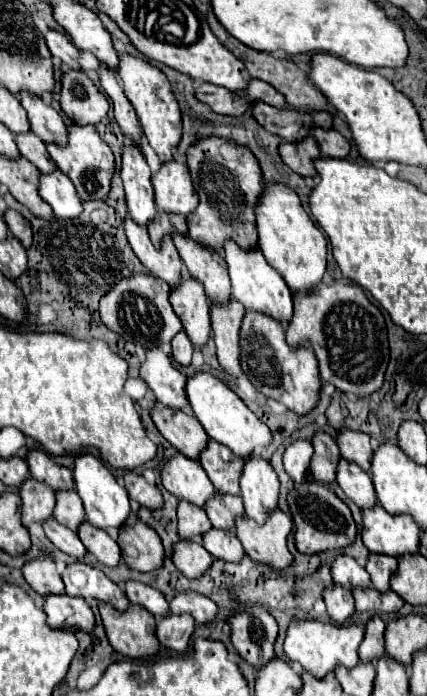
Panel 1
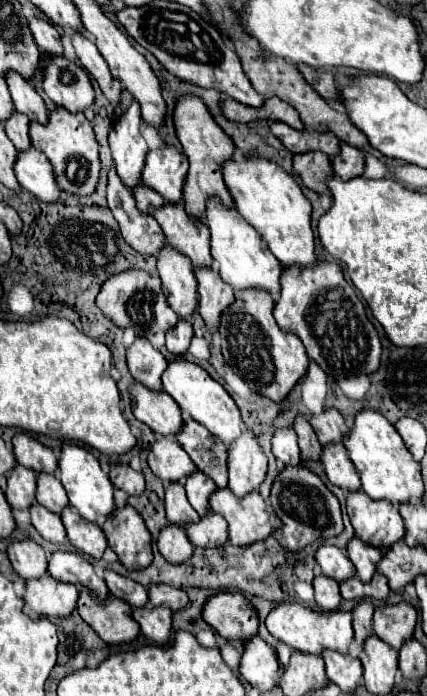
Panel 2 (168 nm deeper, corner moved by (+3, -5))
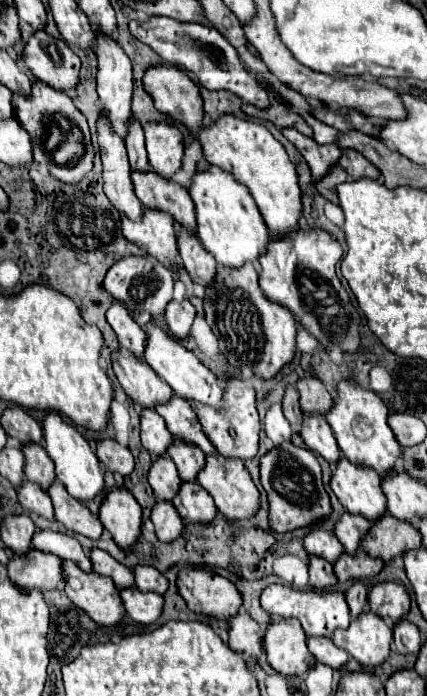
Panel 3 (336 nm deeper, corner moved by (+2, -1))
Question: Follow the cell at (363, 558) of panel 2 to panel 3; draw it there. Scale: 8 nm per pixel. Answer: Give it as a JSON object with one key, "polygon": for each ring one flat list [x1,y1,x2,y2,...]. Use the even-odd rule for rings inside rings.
{"polygon":[[344,514,336,528,334,528,334,534,338,536,338,540,342,542,342,546,346,548,348,554,356,554,360,544,362,544,362,538,368,534,370,530,370,522,366,522,366,518,358,518,354,514]]}

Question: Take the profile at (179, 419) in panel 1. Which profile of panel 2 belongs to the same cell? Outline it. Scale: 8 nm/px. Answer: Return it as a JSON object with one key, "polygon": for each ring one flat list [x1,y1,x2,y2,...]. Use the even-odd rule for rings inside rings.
{"polygon":[[139,382,129,386,131,408,139,422,145,422,155,434,175,436,181,430,181,410,165,390,149,390]]}

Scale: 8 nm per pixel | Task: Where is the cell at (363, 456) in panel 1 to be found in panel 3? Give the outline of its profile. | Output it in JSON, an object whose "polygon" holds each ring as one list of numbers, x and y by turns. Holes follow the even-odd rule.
{"polygon":[[306,374,304,378,300,378,298,382,298,392,300,392,300,406,304,414,326,414,330,410,330,406,334,404,330,392,324,388,324,384]]}

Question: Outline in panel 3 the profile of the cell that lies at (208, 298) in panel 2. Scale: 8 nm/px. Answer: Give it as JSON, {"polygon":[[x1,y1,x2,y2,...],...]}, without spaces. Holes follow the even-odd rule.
{"polygon":[[180,228,178,250,180,250,182,264,188,270,188,274,192,276,192,280,196,284,200,284,202,288,214,286,218,266,216,266,214,258,210,258,210,254,204,250,204,246,196,238,196,234,188,234,186,228]]}

